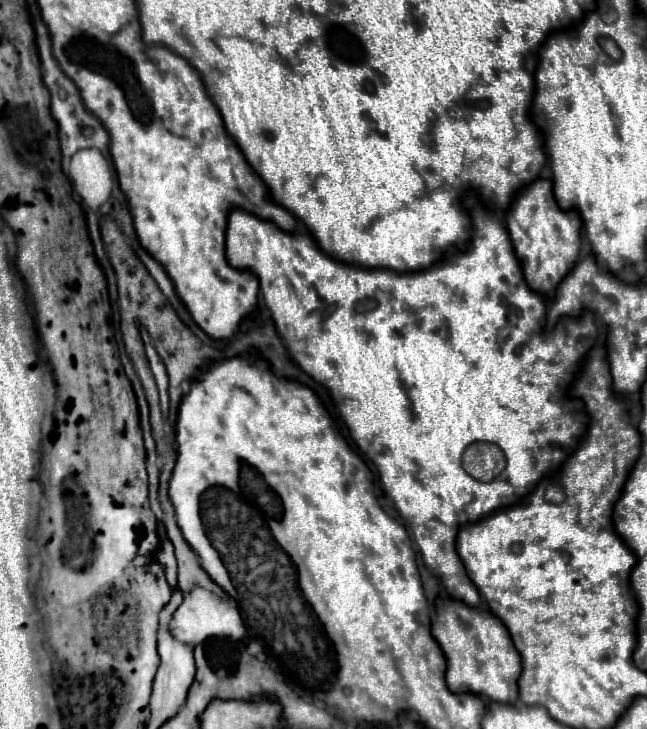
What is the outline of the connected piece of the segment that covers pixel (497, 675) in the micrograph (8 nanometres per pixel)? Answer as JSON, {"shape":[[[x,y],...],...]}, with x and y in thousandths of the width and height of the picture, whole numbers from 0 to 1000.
{"shape":[[[675,824],[675,841],[669,849],[669,863],[675,882],[682,885],[682,893],[691,901],[691,942],[700,951],[734,951],[750,953],[753,959],[765,964],[796,964],[802,959],[802,926],[805,926],[805,898],[796,893],[796,885],[790,882],[790,874],[784,871],[784,863],[765,844],[759,844],[756,835],[731,835],[709,824]]]}

